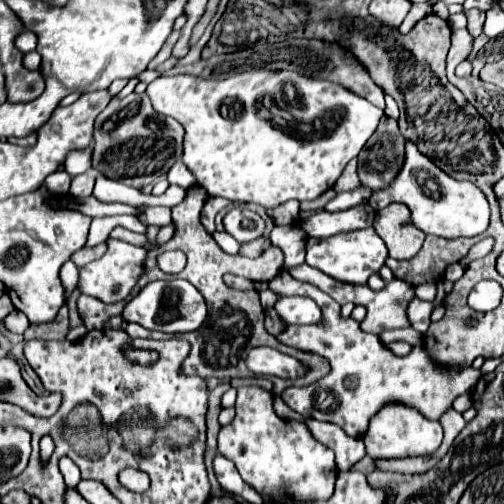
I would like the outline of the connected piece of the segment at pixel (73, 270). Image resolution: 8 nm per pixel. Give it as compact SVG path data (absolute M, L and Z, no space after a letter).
M67 261L67 263L61 267L61 283L65 285L67 297L75 291L77 281L79 281L79 271L77 271L77 267L75 267L73 261Z

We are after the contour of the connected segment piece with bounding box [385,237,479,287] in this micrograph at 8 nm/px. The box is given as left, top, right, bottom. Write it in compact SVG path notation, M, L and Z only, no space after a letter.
M427 237L421 251L413 259L397 261L387 257L385 265L393 271L393 275L401 281L409 281L411 285L423 285L429 281L439 281L441 273L445 273L447 265L459 261L467 255L471 245L479 239L441 239Z

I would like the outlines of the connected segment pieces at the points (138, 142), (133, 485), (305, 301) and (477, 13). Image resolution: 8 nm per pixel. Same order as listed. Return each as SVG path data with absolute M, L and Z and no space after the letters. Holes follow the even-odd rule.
M131 93L125 99L111 99L95 121L93 169L101 171L109 179L141 189L153 183L157 177L163 177L165 169L169 169L175 161L181 159L181 141L183 127L175 119L157 113L151 107L151 101L145 93ZM109 119L115 119L115 125L109 131L105 131L103 125Z
M123 469L119 473L119 483L123 487L127 487L129 491L145 491L145 489L149 489L149 477L147 477L147 473L143 473L139 469Z
M281 297L273 309L285 323L291 325L317 325L323 321L321 309L309 297Z
M481 9L467 11L467 31L471 33L471 37L479 37L483 33L483 23L485 23L485 11Z

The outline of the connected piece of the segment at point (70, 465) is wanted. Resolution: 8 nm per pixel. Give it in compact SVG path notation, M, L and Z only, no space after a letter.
M63 457L63 459L59 461L59 469L61 469L63 477L65 477L65 483L67 483L67 487L75 487L75 485L81 481L79 469L77 469L77 465L75 465L71 459Z

